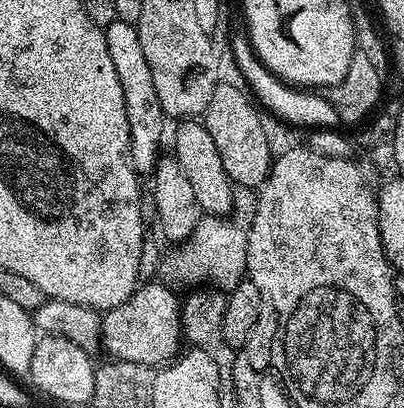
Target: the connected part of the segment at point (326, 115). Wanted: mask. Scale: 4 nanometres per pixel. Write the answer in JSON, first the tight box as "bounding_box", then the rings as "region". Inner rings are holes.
{"bounding_box":[230,31,336,131],"region":[[[246,31],[234,33],[230,37],[230,57],[238,68],[238,73],[243,77],[245,88],[252,94],[253,100],[267,114],[279,117],[290,125],[299,125],[305,131],[329,130],[336,121],[334,105],[329,96],[321,95],[318,91],[307,91],[302,87],[295,87],[282,78],[277,77],[264,62],[258,58],[258,52],[250,44],[250,34]]]}

